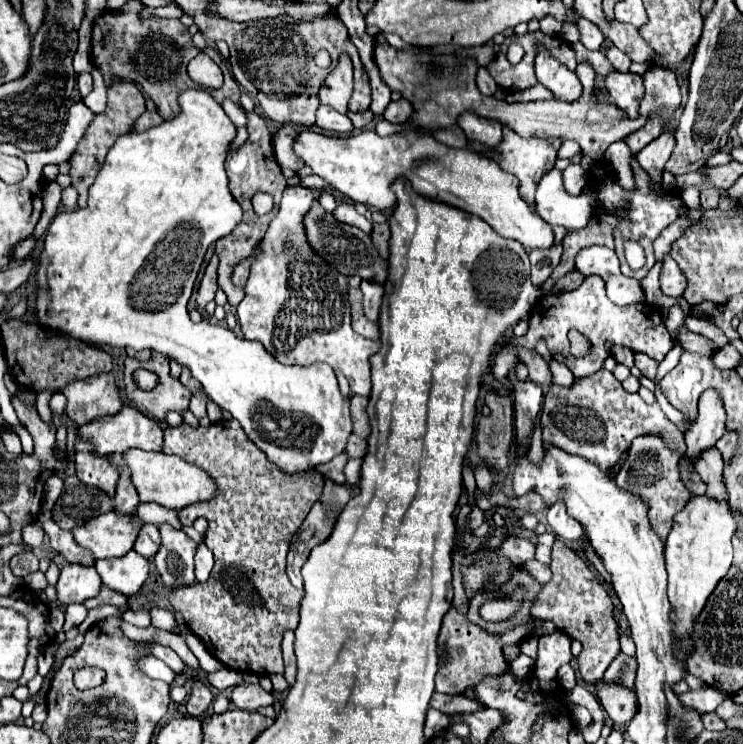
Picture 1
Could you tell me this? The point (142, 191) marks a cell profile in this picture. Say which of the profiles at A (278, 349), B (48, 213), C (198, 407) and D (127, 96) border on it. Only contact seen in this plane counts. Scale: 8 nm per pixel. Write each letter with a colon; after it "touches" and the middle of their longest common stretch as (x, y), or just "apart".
A: touches (284, 363)
B: touches (50, 223)
C: touches (205, 393)
D: touches (101, 167)

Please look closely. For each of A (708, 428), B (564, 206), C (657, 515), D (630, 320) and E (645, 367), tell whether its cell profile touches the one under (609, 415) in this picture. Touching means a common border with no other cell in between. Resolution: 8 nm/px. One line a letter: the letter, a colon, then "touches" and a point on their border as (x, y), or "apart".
A: touches (684, 444)
B: apart
C: touches (660, 438)
D: touches (589, 374)
E: apart

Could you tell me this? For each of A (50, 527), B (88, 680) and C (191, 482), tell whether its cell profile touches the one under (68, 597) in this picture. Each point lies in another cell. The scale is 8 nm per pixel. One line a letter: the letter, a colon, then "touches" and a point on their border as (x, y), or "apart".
A: touches (81, 563)
B: apart
C: apart

